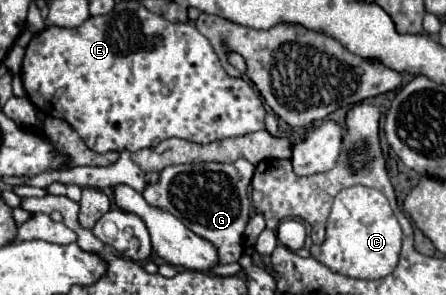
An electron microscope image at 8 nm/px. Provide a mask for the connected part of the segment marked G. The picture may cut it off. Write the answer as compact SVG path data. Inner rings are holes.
M240 158L230 164L208 162L208 164L182 164L166 166L160 172L156 184L148 184L142 192L150 206L174 214L182 224L186 224L194 234L210 240L218 248L220 264L238 262L244 252L244 230L250 219L251 200L248 184L251 183L254 166ZM194 196L216 196L214 200L204 200L206 206L194 206Z

